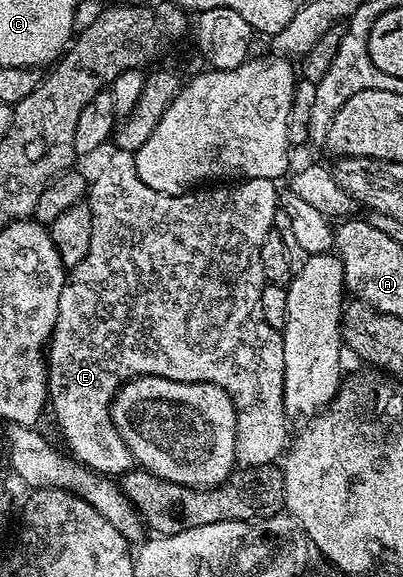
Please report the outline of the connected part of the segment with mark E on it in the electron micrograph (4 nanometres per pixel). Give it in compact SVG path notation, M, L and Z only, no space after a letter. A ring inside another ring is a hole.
M121 149L121 161L110 161L106 156L104 162L109 165L109 169L101 165L105 173L99 169L96 170L96 174L101 176L101 181L93 177L87 189L87 204L91 211L91 247L87 247L87 255L83 263L79 263L68 274L63 295L59 295L59 315L53 328L53 336L49 338L47 346L49 383L47 403L51 413L53 409L53 415L61 427L61 433L69 444L68 452L88 469L93 469L102 475L120 475L134 468L135 462L131 451L127 443L123 443L123 439L118 437L117 428L113 426L111 416L113 396L121 390L121 386L126 381L132 381L135 377L162 377L183 383L200 383L200 385L211 383L223 387L223 391L227 391L227 395L237 409L238 462L245 467L274 464L286 452L287 442L291 437L290 422L286 418L283 407L283 339L280 332L272 329L258 313L261 290L267 284L263 275L263 263L259 259L259 251L263 239L267 239L267 235L273 229L273 220L279 208L279 189L276 189L278 186L267 179L250 177L240 183L221 183L216 187L201 187L196 191L186 191L179 195L165 194L161 197L161 229L137 229L137 217L141 217L141 205L145 205L145 197L137 197L137 193L145 193L147 183L143 183L143 179L139 179L135 171L133 154ZM117 193L125 193L125 197L117 201ZM97 225L129 225L129 229L97 229Z

